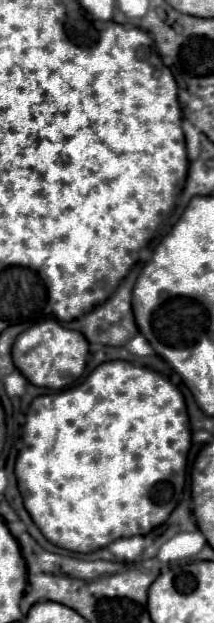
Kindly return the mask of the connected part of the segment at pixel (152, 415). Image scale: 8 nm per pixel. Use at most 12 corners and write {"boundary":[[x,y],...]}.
{"boundary":[[112,360],[34,398],[16,478],[52,544],[182,498],[184,398]]}

